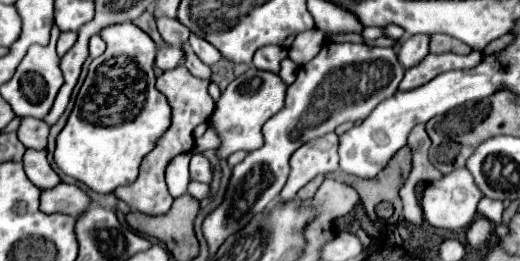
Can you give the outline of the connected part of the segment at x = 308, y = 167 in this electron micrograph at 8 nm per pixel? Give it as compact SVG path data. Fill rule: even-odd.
M332 132L322 138L310 140L302 148L298 148L294 156L290 158L292 172L290 172L286 186L280 192L280 200L292 200L296 192L306 182L310 182L314 176L336 170L338 168L338 146L340 146L340 140Z

